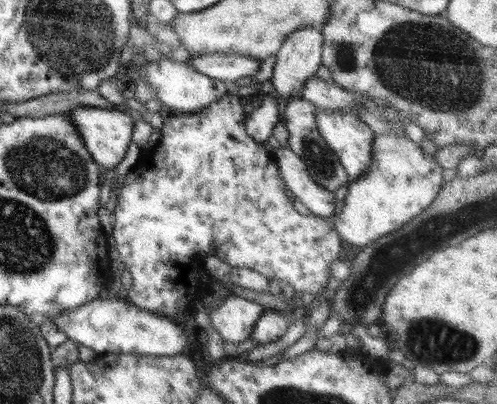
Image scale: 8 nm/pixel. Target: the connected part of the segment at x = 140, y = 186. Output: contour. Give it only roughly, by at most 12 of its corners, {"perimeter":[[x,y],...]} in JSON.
{"perimeter":[[241,96],[171,117],[121,182],[126,300],[184,325],[202,258],[312,296],[302,216]]}

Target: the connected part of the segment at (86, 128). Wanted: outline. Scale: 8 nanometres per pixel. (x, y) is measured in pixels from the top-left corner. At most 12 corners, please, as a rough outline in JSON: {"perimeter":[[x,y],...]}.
{"perimeter":[[116,108],[66,113],[94,162],[122,162],[135,119]]}

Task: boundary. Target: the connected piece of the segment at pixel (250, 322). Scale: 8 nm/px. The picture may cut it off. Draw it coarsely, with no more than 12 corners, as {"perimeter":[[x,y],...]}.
{"perimeter":[[230,294],[214,312],[211,328],[226,342],[250,338],[266,311]]}

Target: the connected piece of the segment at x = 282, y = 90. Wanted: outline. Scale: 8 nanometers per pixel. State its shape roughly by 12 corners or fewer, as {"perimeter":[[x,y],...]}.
{"perimeter":[[322,25],[286,36],[275,54],[276,97],[296,99],[320,68]]}

